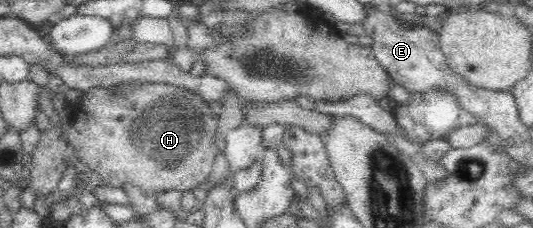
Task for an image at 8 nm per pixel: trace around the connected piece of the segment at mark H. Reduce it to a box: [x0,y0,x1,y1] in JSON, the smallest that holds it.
[26,83,219,196]

